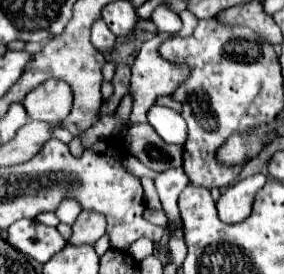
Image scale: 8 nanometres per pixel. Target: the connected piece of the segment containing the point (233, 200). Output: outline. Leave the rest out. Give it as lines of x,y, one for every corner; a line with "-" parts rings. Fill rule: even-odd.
258,173
258,175
246,177
240,183
228,187
220,195
220,199
216,201
220,219
224,223
240,223
240,221
244,221
252,211
252,203
254,203
254,197
256,197
258,189
262,189
266,181
268,181
268,177

